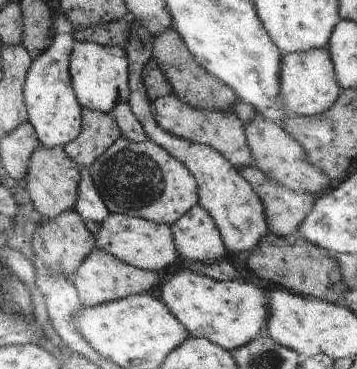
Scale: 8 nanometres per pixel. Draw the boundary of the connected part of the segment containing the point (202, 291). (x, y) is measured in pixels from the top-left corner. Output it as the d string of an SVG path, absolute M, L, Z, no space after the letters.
M192 270L162 277L160 300L194 338L203 338L233 351L261 337L266 331L269 310L267 292L243 280L215 281Z

